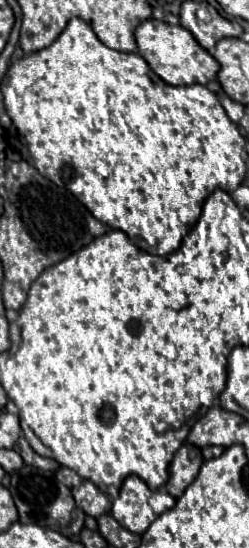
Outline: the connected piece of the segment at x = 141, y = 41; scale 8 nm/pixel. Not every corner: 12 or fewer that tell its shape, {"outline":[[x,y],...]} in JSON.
{"outline":[[147,19],[139,55],[169,85],[207,85],[219,63],[181,25]]}

